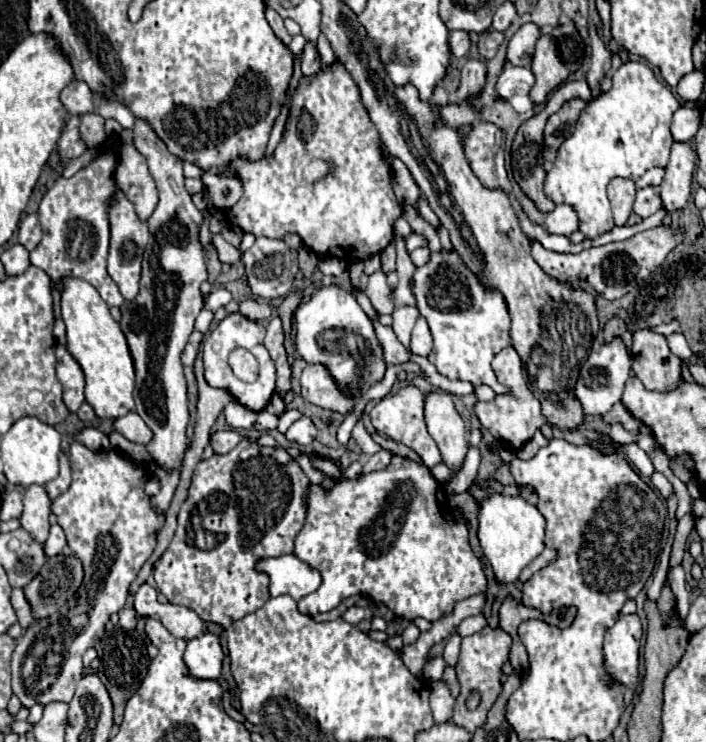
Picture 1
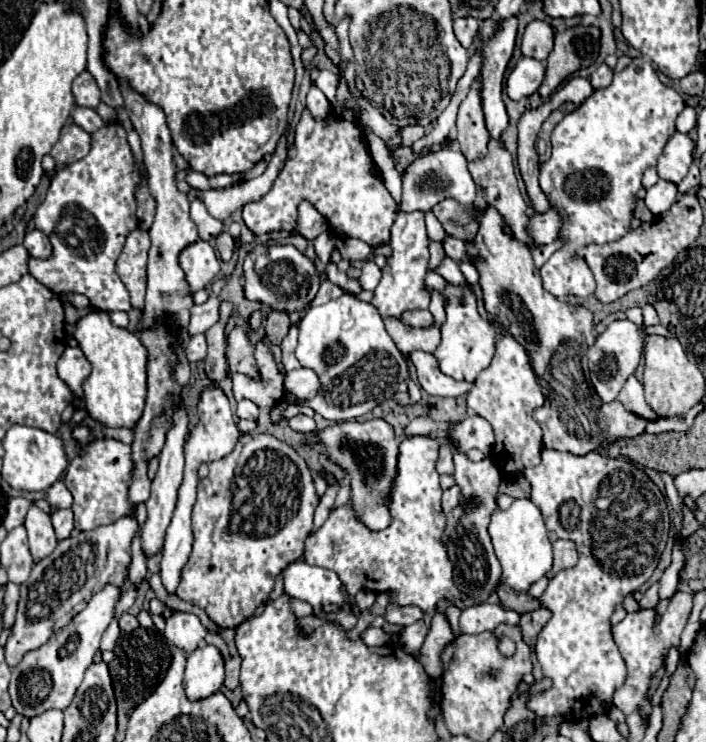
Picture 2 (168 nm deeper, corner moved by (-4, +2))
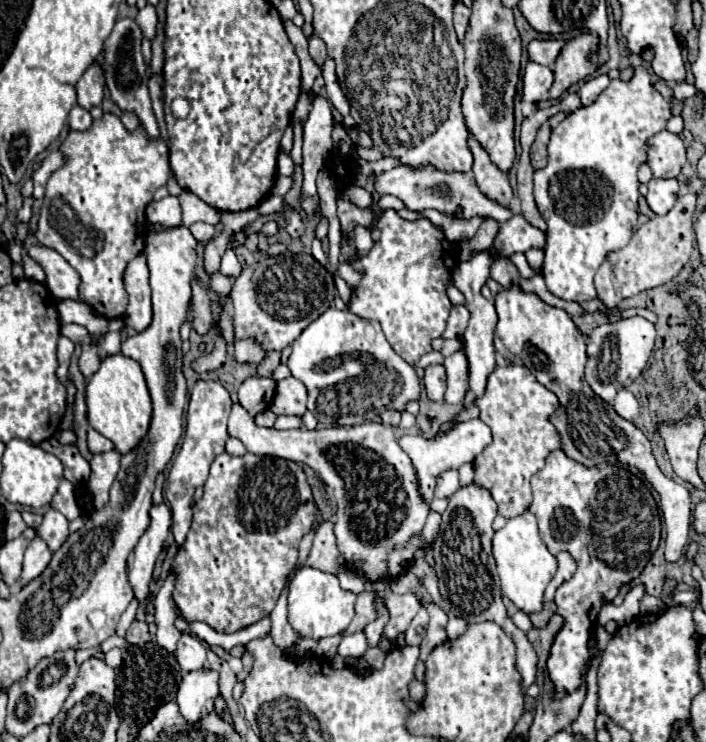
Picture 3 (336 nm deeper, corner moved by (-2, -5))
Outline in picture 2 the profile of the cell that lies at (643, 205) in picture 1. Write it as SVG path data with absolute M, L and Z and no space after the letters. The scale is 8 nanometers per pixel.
M660 179L654 187L650 187L646 191L646 197L644 197L644 203L646 207L658 215L658 213L664 213L666 209L670 209L670 205L676 201L678 197L678 191L676 191L676 185L670 183L670 181L664 181Z

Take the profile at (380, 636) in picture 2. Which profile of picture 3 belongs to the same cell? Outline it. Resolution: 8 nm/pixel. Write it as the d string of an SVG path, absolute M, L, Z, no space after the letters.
M362 632L346 636L338 646L340 656L356 656L356 658L360 658L366 650L368 650L368 642L366 642L366 636Z

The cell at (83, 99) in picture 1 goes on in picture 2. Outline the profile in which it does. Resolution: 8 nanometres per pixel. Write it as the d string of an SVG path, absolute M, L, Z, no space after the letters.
M82 71L74 83L72 83L72 95L76 99L76 105L80 107L96 107L100 103L100 91L94 81L94 77L88 71Z

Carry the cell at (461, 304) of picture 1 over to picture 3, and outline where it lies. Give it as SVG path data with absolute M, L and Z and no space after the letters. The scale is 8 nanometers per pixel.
M464 350L454 352L444 360L444 368L448 374L448 390L444 400L448 404L460 404L468 390L468 360Z

